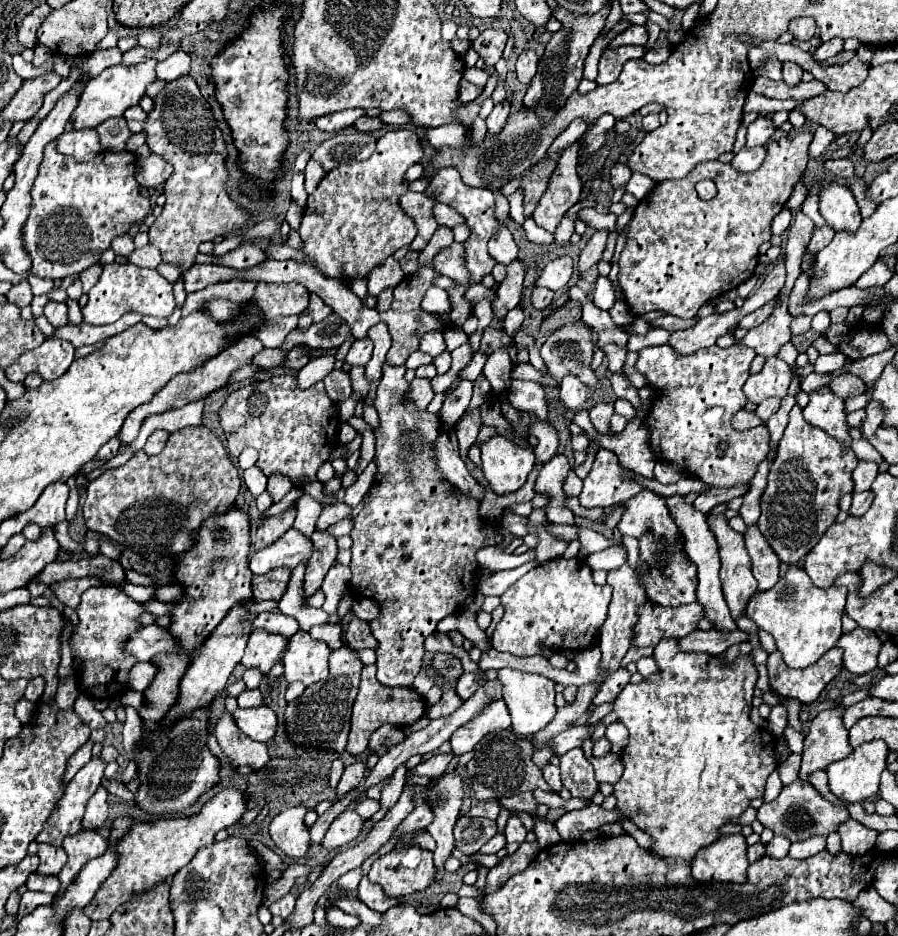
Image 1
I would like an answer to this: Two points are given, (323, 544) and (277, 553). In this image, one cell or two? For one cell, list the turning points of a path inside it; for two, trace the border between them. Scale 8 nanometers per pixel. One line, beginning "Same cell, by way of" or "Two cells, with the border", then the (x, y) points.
Two cells, with the border (306, 563), (308, 563), (308, 560), (311, 558), (312, 552), (314, 551), (314, 547), (310, 539)

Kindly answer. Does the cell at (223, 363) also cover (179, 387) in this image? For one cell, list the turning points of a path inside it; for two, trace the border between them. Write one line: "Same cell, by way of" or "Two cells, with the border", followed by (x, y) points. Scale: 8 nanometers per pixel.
Same cell, by way of (192, 392)

